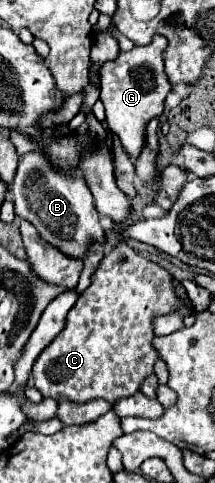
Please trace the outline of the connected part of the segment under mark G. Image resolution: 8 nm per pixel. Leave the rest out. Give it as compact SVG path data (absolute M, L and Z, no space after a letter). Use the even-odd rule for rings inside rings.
M157 35L149 45L133 47L127 53L119 53L117 59L107 61L101 67L101 101L105 105L105 123L115 133L131 159L141 153L145 143L145 125L149 119L163 113L165 95L171 91L171 83L163 71L163 49L167 39Z

